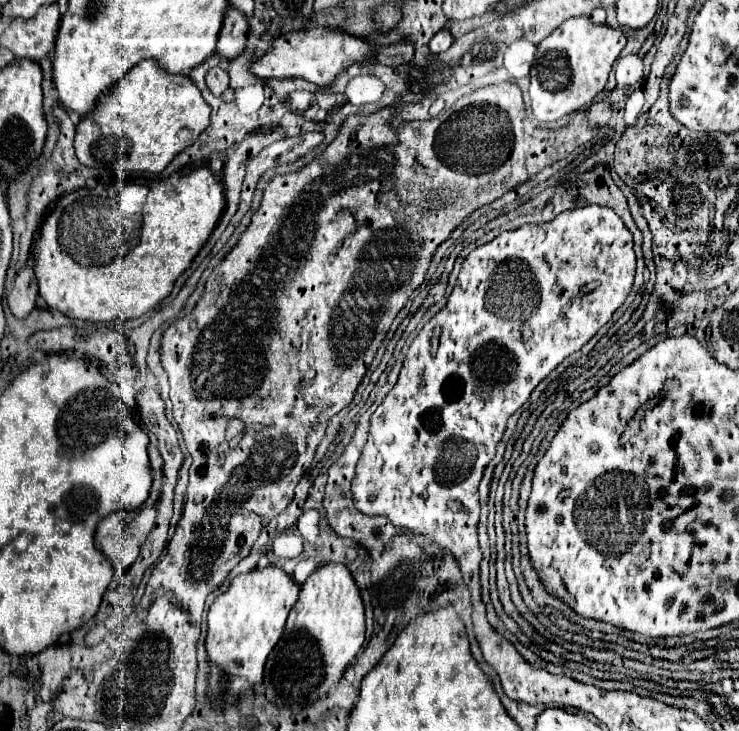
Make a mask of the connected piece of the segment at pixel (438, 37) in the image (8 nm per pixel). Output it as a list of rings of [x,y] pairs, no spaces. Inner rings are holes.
[[[443,28],[443,30],[439,30],[439,32],[431,38],[429,48],[431,48],[433,54],[437,54],[437,52],[445,52],[445,50],[451,46],[451,42],[453,42],[451,32],[449,32],[447,28]]]

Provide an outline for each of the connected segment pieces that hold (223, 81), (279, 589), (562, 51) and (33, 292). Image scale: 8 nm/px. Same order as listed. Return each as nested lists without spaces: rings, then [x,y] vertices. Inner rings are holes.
[[[215,66],[207,72],[205,76],[207,80],[207,88],[215,94],[215,96],[221,96],[227,88],[229,88],[229,74],[221,68],[221,66]]]
[[[263,566],[255,568],[247,574],[241,574],[233,578],[231,586],[211,604],[209,616],[207,616],[207,638],[205,638],[205,650],[209,658],[209,674],[207,674],[207,698],[215,710],[223,710],[227,706],[239,704],[239,700],[253,692],[257,684],[263,680],[263,668],[267,662],[269,652],[281,638],[281,632],[285,628],[285,620],[293,606],[297,604],[299,596],[299,584],[291,576],[287,576],[283,570],[275,566]]]
[[[587,16],[569,18],[537,44],[535,62],[531,66],[531,108],[539,122],[553,122],[591,104],[595,94],[607,84],[607,76],[619,52],[625,48],[627,36],[621,28],[595,24]]]
[[[29,262],[23,270],[17,272],[15,286],[7,294],[7,304],[15,318],[25,318],[35,308],[35,300],[37,300],[37,280],[33,276],[33,262]]]

